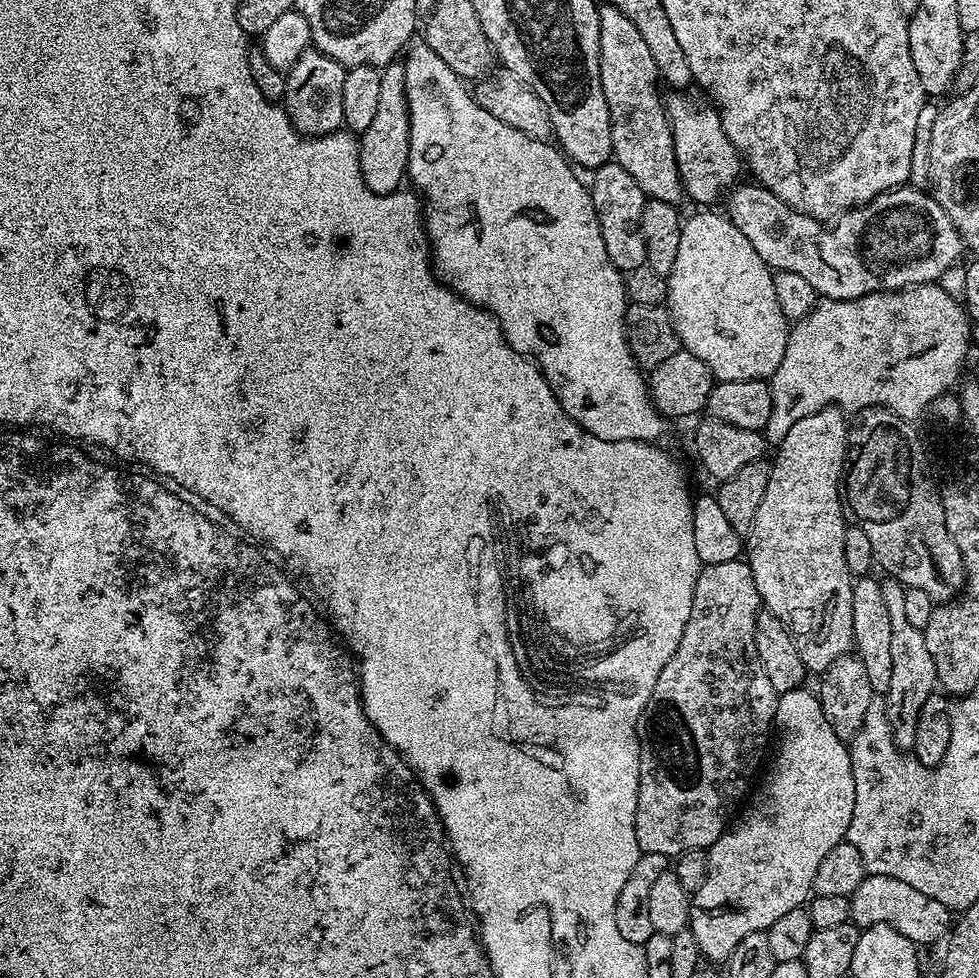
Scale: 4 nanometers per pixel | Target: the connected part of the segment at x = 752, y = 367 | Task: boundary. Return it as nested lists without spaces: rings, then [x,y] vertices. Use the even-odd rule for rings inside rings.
[[[696,210],[692,217],[685,219],[680,225],[682,230],[682,239],[678,241],[678,258],[674,258],[674,270],[666,277],[668,281],[668,298],[666,307],[668,314],[672,318],[672,325],[680,339],[680,347],[683,351],[694,354],[694,358],[702,358],[706,366],[712,371],[713,377],[717,381],[721,380],[768,380],[778,370],[778,362],[786,354],[786,342],[788,341],[788,330],[790,322],[782,314],[782,306],[778,306],[778,297],[774,295],[774,272],[768,267],[762,258],[758,258],[758,250],[750,246],[750,241],[743,236],[738,226],[728,220],[727,215],[720,216],[716,210]]]

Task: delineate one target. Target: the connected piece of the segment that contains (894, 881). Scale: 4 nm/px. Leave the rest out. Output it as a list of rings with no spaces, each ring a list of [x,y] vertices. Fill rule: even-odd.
[[[865,875],[864,880],[850,897],[851,923],[863,930],[875,924],[894,926],[898,934],[906,934],[913,944],[936,944],[949,935],[954,923],[953,913],[942,902],[930,898],[930,894],[922,894],[922,890],[914,890],[914,886],[906,886],[906,882],[898,882],[898,878],[889,876]]]

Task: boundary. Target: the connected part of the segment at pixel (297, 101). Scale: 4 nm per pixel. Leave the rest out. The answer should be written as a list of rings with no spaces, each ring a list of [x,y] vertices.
[[[309,46],[302,58],[298,58],[298,62],[287,69],[282,107],[300,135],[315,138],[344,128],[342,82],[346,82],[344,65],[322,54],[315,46]]]

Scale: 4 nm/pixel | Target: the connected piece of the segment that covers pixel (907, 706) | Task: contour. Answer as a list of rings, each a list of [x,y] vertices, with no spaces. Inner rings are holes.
[[[888,578],[881,583],[880,589],[890,609],[890,662],[894,662],[894,670],[890,670],[890,686],[883,693],[882,699],[894,742],[902,750],[911,750],[914,746],[914,733],[918,730],[918,714],[922,714],[926,698],[930,698],[937,687],[934,658],[930,658],[930,650],[926,650],[923,631],[910,626],[910,621],[906,619],[904,585],[895,578]]]

